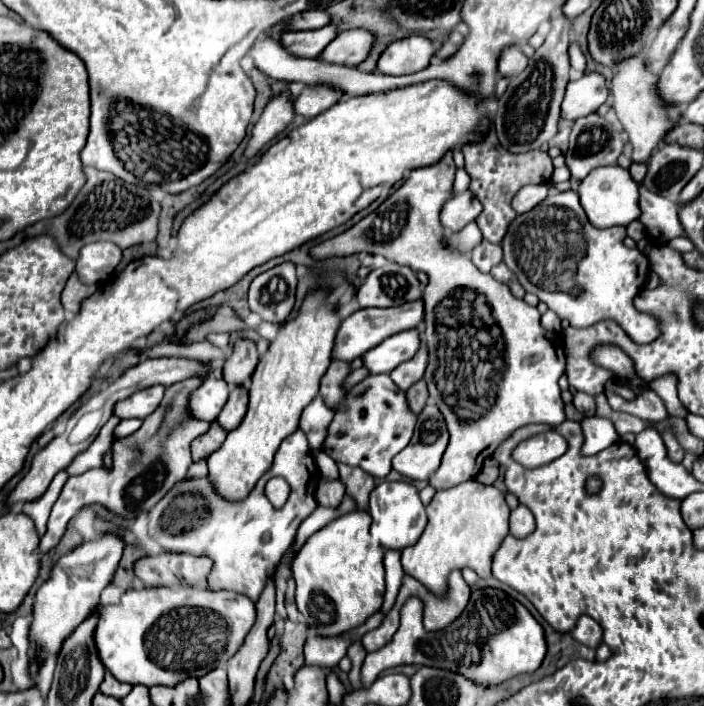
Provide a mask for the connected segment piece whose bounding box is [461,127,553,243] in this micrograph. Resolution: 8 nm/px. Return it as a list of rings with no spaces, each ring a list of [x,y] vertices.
[[[493,127],[477,143],[467,143],[461,151],[465,155],[465,171],[471,177],[469,191],[483,205],[483,213],[479,215],[477,225],[487,241],[501,243],[507,233],[507,225],[511,225],[511,221],[517,217],[517,213],[513,213],[513,207],[511,207],[511,197],[525,185],[549,183],[553,175],[551,157],[545,151],[531,151],[531,153],[521,153],[521,155],[509,153],[507,149],[499,145]]]

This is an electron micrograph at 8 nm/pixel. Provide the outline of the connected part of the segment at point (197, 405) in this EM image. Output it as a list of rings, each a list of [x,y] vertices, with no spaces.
[[[209,375],[191,395],[189,395],[189,411],[191,417],[213,423],[221,413],[225,401],[229,397],[229,387],[223,379],[215,379]]]

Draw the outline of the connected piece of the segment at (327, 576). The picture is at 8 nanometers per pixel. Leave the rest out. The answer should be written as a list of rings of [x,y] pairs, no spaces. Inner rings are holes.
[[[351,511],[335,521],[331,521],[321,531],[313,533],[311,539],[303,545],[303,549],[297,553],[291,569],[293,579],[297,583],[295,601],[301,615],[307,619],[309,635],[311,637],[337,637],[343,635],[357,625],[363,625],[373,613],[377,613],[383,605],[383,593],[385,593],[385,571],[383,571],[383,555],[381,545],[375,545],[369,537],[369,525],[371,517],[365,511]]]

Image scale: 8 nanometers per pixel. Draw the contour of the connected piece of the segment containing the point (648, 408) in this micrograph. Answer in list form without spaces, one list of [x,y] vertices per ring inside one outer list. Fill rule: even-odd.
[[[645,389],[643,393],[639,393],[633,401],[625,401],[617,393],[609,393],[609,391],[605,395],[607,395],[609,405],[615,411],[627,411],[627,413],[631,413],[631,415],[635,415],[647,422],[659,422],[668,417],[665,403],[651,389]]]

